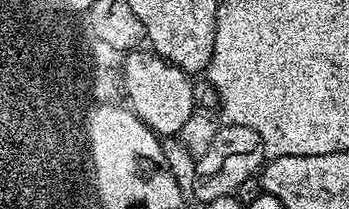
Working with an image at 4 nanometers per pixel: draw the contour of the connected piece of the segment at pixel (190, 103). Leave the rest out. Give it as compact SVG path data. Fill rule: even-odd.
M146 49L127 52L123 59L125 61L122 65L122 81L129 108L157 136L179 134L186 121L192 119L195 114L194 91L189 74Z

